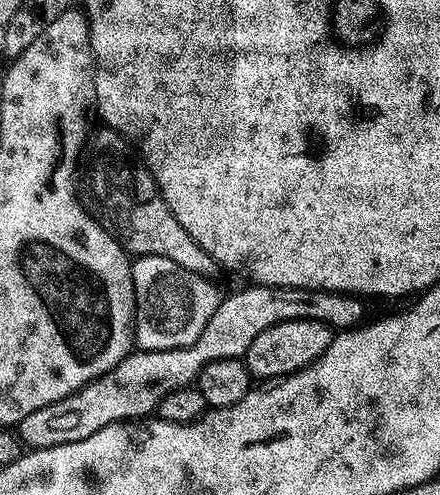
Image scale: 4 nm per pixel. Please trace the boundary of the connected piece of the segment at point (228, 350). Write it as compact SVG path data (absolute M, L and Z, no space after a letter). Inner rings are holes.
M263 284L246 287L250 288L232 293L227 300L226 297L219 299L216 314L208 318L208 326L204 326L200 338L196 338L192 346L163 352L131 351L116 367L108 370L108 374L68 394L68 398L60 398L60 402L52 402L52 406L43 406L41 410L28 414L28 418L16 425L18 439L30 450L64 446L68 442L84 442L84 438L92 438L96 430L104 430L104 426L109 424L149 417L165 396L191 387L208 362L245 357L248 346L252 346L252 342L256 342L260 334L273 324L315 320L330 325L331 329L345 330L359 327L364 320L363 301L353 294L292 286L266 288Z

